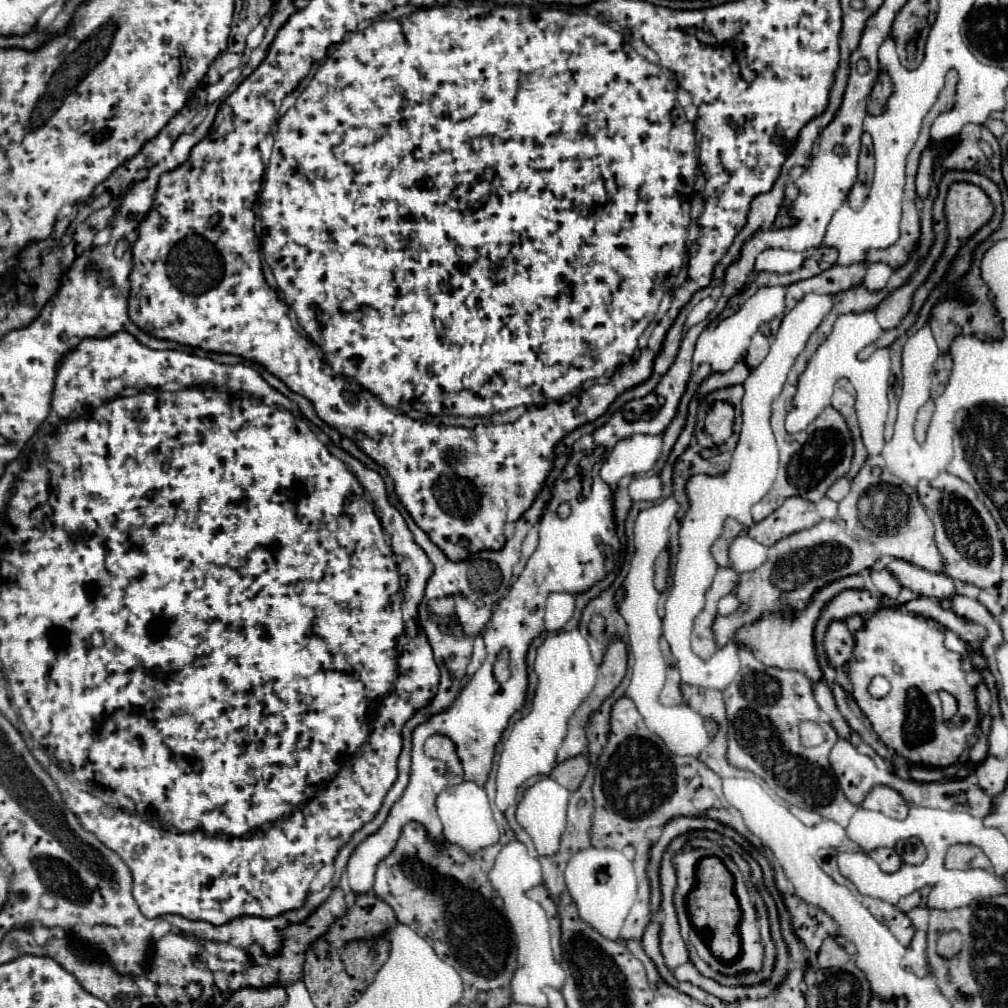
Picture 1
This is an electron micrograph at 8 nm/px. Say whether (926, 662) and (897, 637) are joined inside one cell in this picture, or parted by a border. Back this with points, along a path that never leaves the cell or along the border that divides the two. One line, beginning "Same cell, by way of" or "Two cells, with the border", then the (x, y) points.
Same cell, by way of (909, 655)

